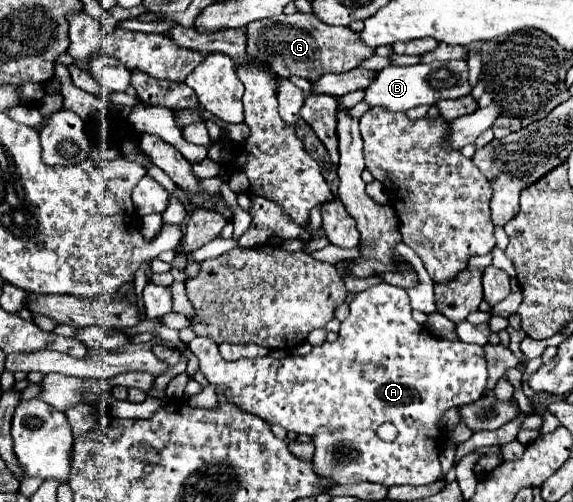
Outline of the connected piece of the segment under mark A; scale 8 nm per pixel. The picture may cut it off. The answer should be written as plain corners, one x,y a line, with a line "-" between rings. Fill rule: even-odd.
390,283
370,287
354,297
350,303
350,315
340,325
338,339
334,343
324,341
304,357
288,355
274,359
270,355
256,359
224,361
218,353
218,345
208,337
194,337
188,349
198,357
200,371
210,385
226,385
226,397
234,401
246,413
258,415
270,425
282,425
294,433
306,433
314,439
314,467
318,475
332,479
340,485
346,483
380,483
392,485
428,485
440,479
438,461
438,421
450,407
462,407
478,401
486,389
486,357
480,345
462,341
440,339
430,331
424,331
412,319
410,299
404,289
-
382,423
392,423
400,431
400,439
390,443
382,441
376,431

